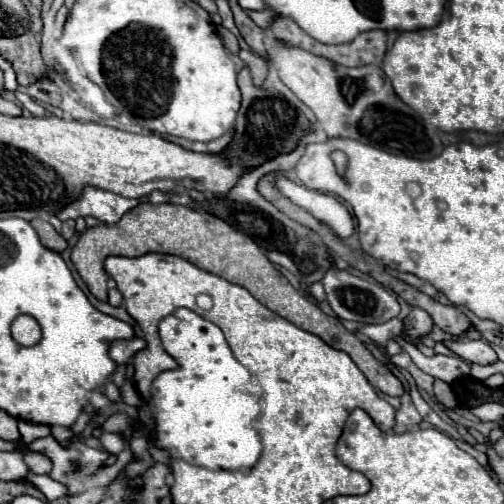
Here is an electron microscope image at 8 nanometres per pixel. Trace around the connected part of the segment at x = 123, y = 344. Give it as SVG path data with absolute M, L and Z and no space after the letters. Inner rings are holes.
M134 337L134 339L128 339L128 341L114 341L112 347L110 347L110 357L116 363L122 365L122 363L128 363L130 357L144 347L146 347L146 341L140 339L140 337Z

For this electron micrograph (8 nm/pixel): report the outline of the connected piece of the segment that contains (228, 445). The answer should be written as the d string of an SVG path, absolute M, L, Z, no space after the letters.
M178 309L164 317L160 337L164 349L174 349L178 367L160 373L152 383L156 401L154 441L158 447L176 449L194 465L248 471L262 451L260 437L252 429L252 419L260 415L260 403L254 399L260 399L262 391L252 385L250 371L234 359L224 333L190 309Z

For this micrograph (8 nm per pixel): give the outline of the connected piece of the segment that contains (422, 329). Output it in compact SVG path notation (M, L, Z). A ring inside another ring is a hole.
M414 307L410 311L410 315L406 317L406 331L412 335L412 337L420 337L420 335L426 335L430 329L432 329L432 317L424 311L424 309L418 309Z

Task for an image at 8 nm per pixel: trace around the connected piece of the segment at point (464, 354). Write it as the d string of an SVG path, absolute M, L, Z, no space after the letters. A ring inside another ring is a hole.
M448 339L442 341L454 355L462 357L468 363L478 363L478 365L488 365L498 361L494 349L486 341L472 341L472 339Z

